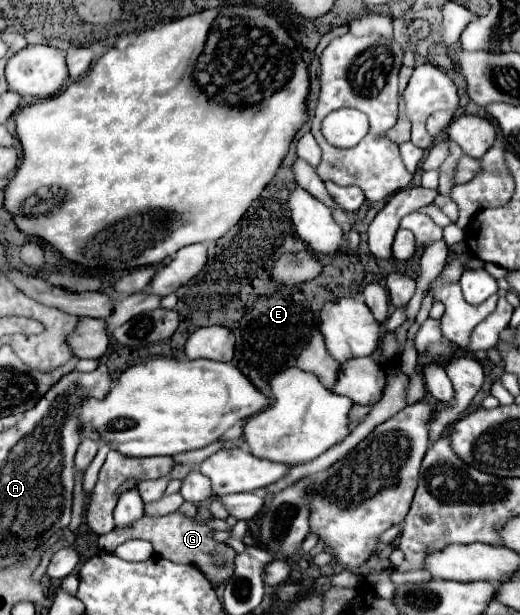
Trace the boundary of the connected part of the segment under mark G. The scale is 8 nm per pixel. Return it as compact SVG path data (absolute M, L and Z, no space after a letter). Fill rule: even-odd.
M205 506L199 508L199 512L197 512L195 518L189 518L189 516L181 514L179 510L177 510L177 512L171 512L171 514L167 514L167 516L161 516L161 518L145 516L145 518L141 518L141 520L137 520L137 522L135 522L131 528L127 528L127 530L113 530L113 532L109 532L109 534L99 536L97 544L99 544L101 550L113 552L115 546L117 546L117 544L123 544L125 540L131 540L131 538L147 540L147 542L153 544L157 556L167 558L167 560L171 560L171 562L179 562L179 564L193 564L193 566L197 566L197 568L207 576L207 580L219 580L219 586L221 586L221 584L227 582L227 578L231 578L233 572L235 572L233 568L235 568L235 556L237 556L237 552L235 552L231 546L223 544L223 542L215 542L215 538L213 538L215 528L209 526L207 520L213 520L213 514L211 514L211 510L205 508ZM211 552L221 552L221 554L227 556L225 568L215 568L215 566L213 566L213 562L211 562Z

